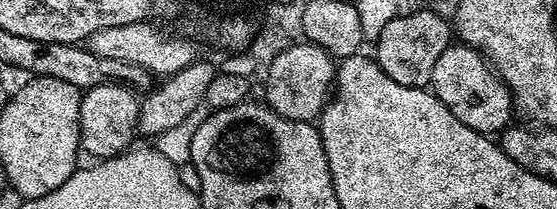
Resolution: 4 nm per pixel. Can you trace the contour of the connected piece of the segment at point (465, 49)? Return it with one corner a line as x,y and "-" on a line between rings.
452,43
445,54
437,58
429,88
438,100
449,106
453,118
461,118
461,122
465,122
465,126
473,130
484,134
498,134
512,123
513,101
507,83
491,67
483,53
469,44

